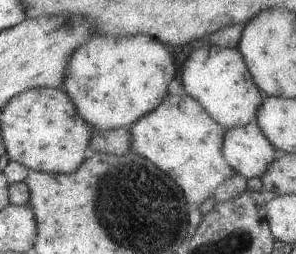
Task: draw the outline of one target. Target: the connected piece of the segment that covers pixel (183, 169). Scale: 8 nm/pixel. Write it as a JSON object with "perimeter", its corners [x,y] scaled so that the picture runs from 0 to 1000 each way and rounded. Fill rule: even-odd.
{"perimeter":[[[628,366],[568,370],[534,421],[503,449],[483,453],[436,500],[443,587],[514,634],[547,673],[561,673],[615,736],[615,752],[628,760],[628,783],[669,815],[693,783],[723,772],[726,744],[764,709],[777,709],[777,697],[797,681],[750,602],[760,516],[760,500],[723,476],[666,390]]]}

